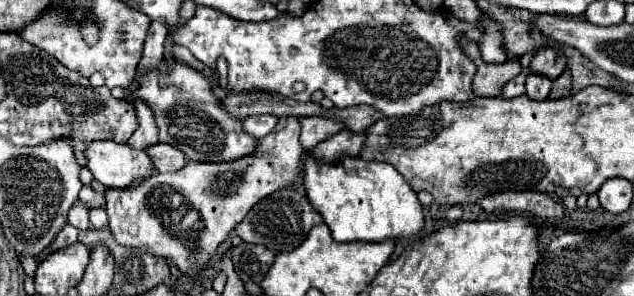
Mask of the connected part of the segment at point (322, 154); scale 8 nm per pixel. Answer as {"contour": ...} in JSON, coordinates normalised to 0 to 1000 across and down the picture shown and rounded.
{"contour":[[[538,443],[516,476],[503,483],[494,510],[491,530],[500,530],[503,544],[532,544],[538,524],[557,524],[563,530],[569,517],[569,497],[576,483],[576,449],[557,449],[557,443]]]}

